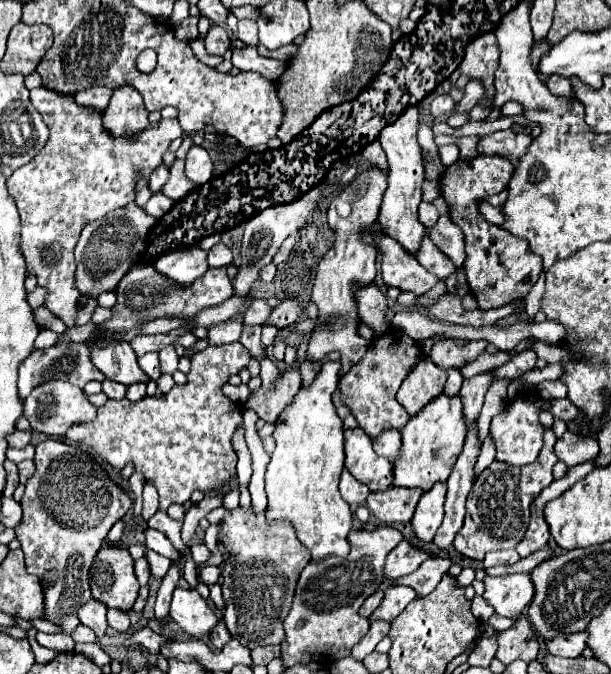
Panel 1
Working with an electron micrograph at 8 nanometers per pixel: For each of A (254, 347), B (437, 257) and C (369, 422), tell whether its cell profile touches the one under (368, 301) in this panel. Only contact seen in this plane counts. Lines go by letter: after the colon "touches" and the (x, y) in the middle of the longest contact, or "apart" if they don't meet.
A: apart
B: apart
C: touches (382, 333)

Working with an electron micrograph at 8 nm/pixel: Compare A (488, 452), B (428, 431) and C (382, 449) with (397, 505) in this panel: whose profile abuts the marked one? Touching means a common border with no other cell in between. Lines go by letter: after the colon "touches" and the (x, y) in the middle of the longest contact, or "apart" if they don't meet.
A: apart
B: touches (408, 487)
C: apart

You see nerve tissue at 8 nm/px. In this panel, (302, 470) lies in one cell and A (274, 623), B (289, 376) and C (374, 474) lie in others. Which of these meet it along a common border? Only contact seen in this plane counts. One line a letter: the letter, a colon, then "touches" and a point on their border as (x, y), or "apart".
A: touches (294, 532)
B: touches (287, 405)
C: touches (343, 448)

